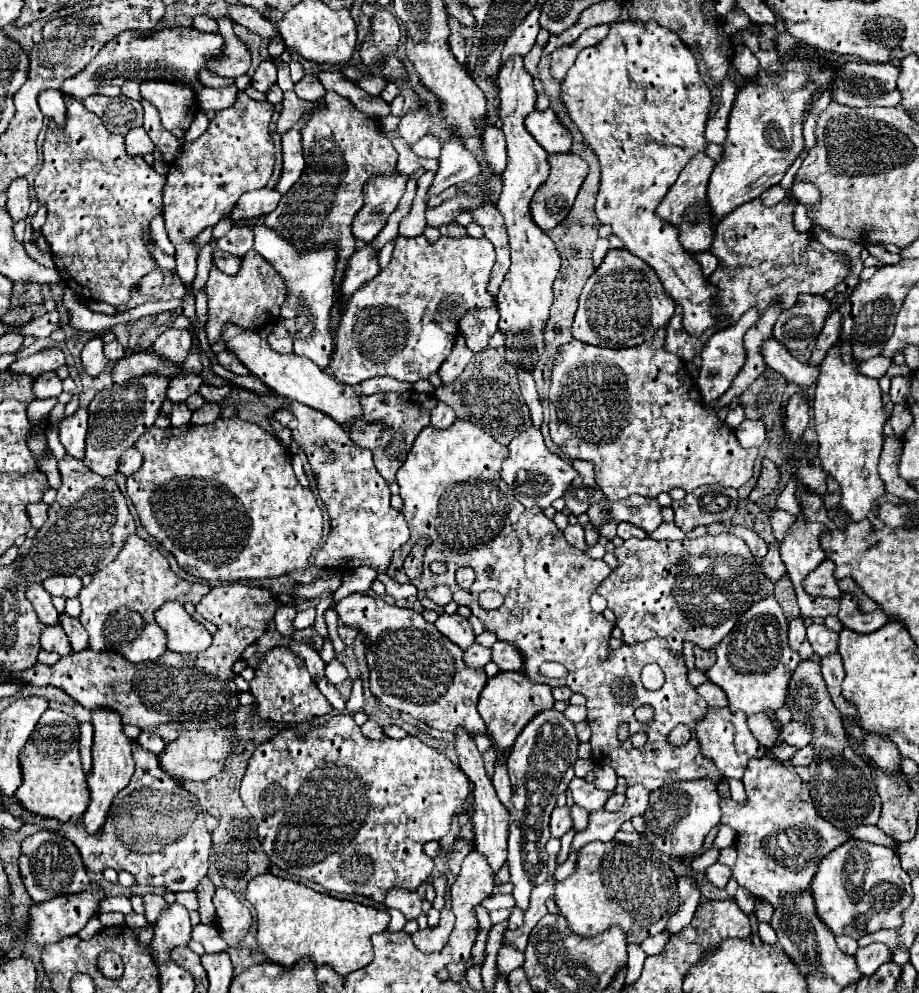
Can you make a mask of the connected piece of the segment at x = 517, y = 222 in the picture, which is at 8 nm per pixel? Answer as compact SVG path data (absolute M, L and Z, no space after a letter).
M511 56L499 70L499 98L501 98L501 120L507 138L507 168L503 172L503 192L497 202L499 212L505 218L509 236L511 268L505 274L501 290L497 294L497 308L501 312L499 330L505 334L505 362L513 368L533 370L545 350L545 324L549 320L549 308L553 304L553 282L561 266L561 258L555 250L553 240L537 228L531 220L529 202L535 190L549 176L549 164L545 150L525 130L525 116L533 112L537 92L533 92L533 76L525 72L523 56Z

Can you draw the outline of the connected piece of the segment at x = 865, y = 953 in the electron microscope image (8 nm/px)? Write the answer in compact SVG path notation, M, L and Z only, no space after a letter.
M869 944L855 952L855 962L863 976L875 974L875 970L889 960L891 960L891 956L889 956L889 950L885 948L885 944Z

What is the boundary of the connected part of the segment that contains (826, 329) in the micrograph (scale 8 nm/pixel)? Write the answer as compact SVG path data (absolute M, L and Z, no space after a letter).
M833 312L833 316L829 316L827 322L825 322L825 326L823 326L823 330L821 330L821 334L817 338L815 350L811 352L811 358L807 360L807 364L819 366L821 360L825 358L827 350L839 342L839 332L841 332L841 314Z

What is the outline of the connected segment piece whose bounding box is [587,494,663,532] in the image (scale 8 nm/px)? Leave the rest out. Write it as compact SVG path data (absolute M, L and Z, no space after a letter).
M629 496L617 502L611 500L603 500L599 504L593 504L589 508L589 518L593 524L601 524L603 522L603 510L611 512L611 520L617 520L617 524L621 522L631 522L639 528L643 528L645 532L653 532L657 530L657 526L663 522L661 518L661 506L657 504L655 498L645 498L645 496Z

